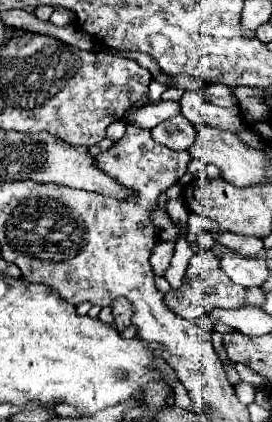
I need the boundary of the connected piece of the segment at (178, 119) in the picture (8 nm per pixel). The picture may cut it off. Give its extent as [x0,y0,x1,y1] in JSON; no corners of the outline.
[151,114,195,150]

